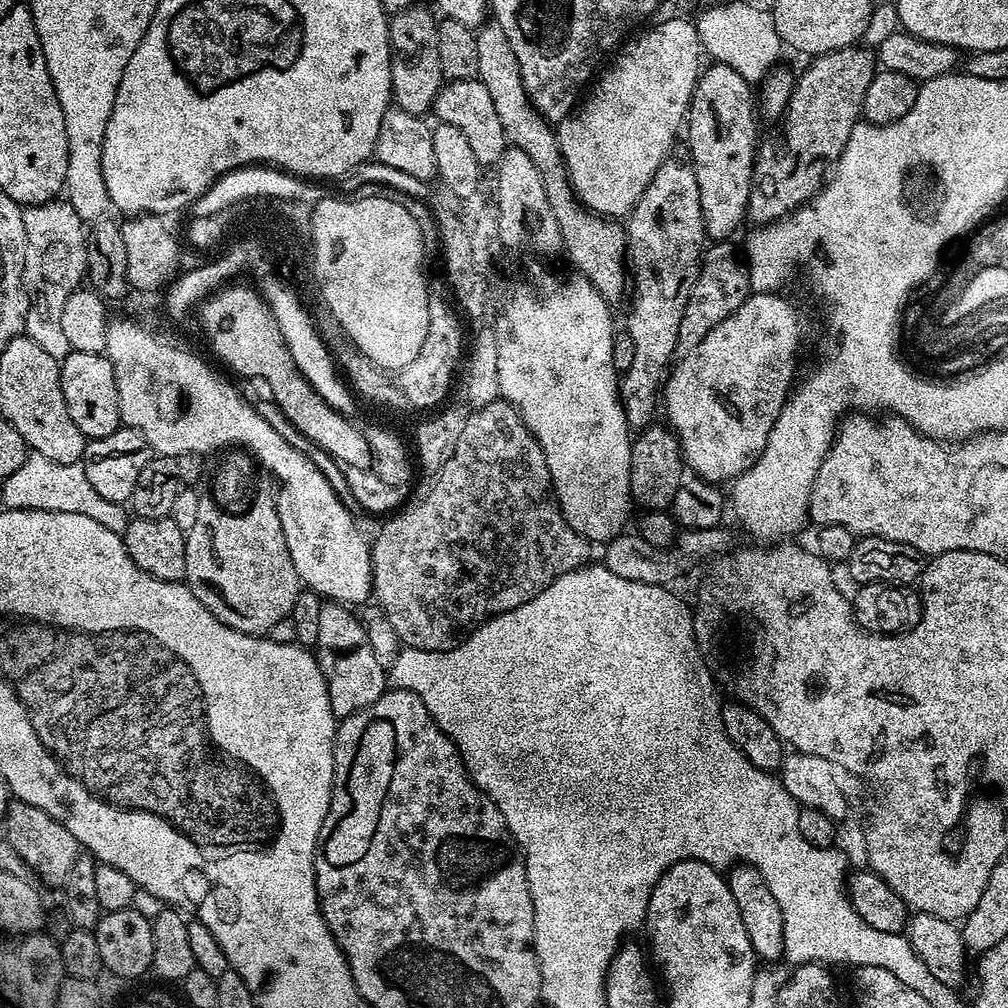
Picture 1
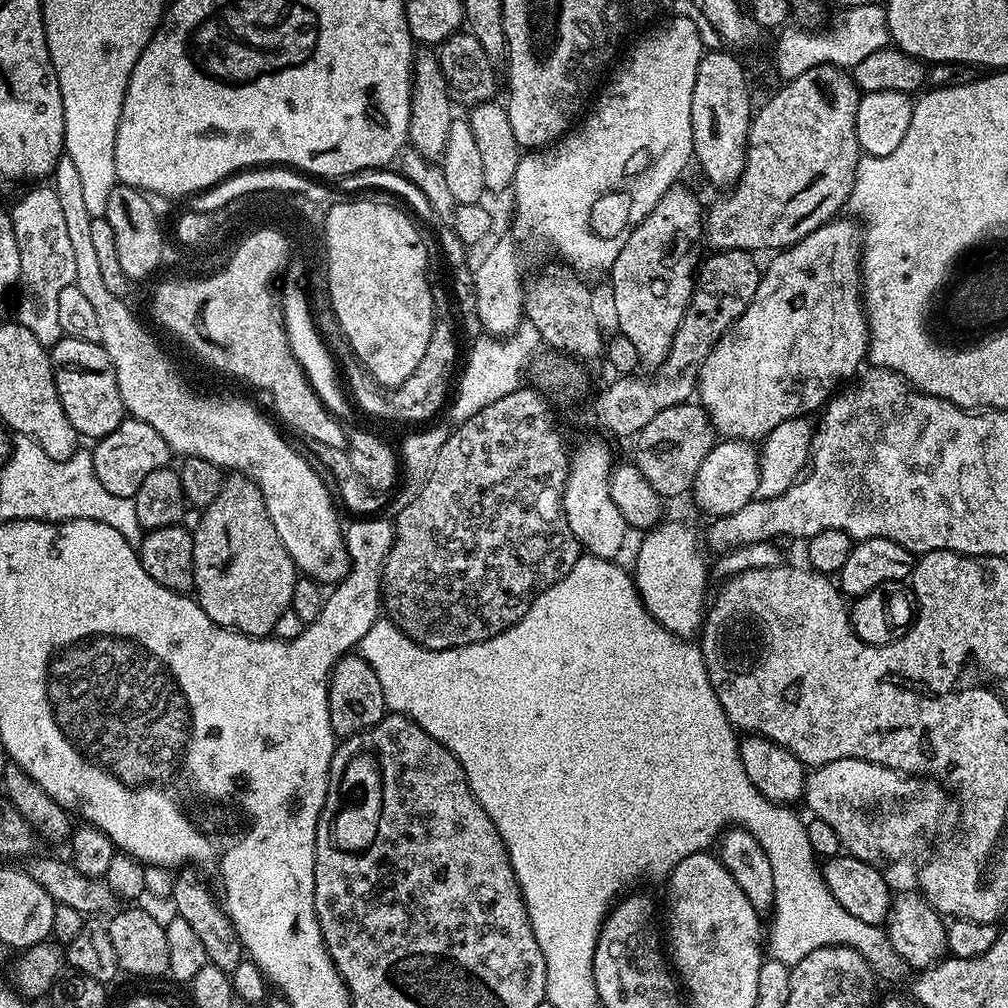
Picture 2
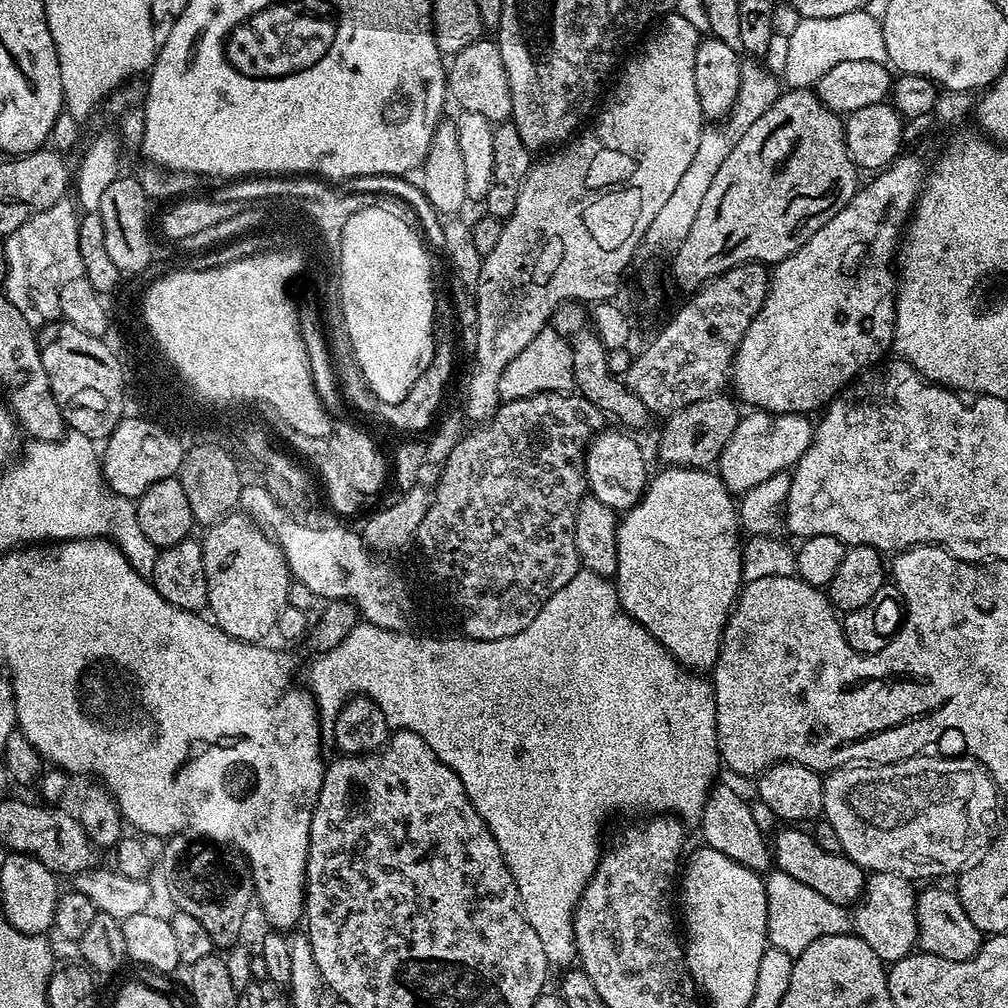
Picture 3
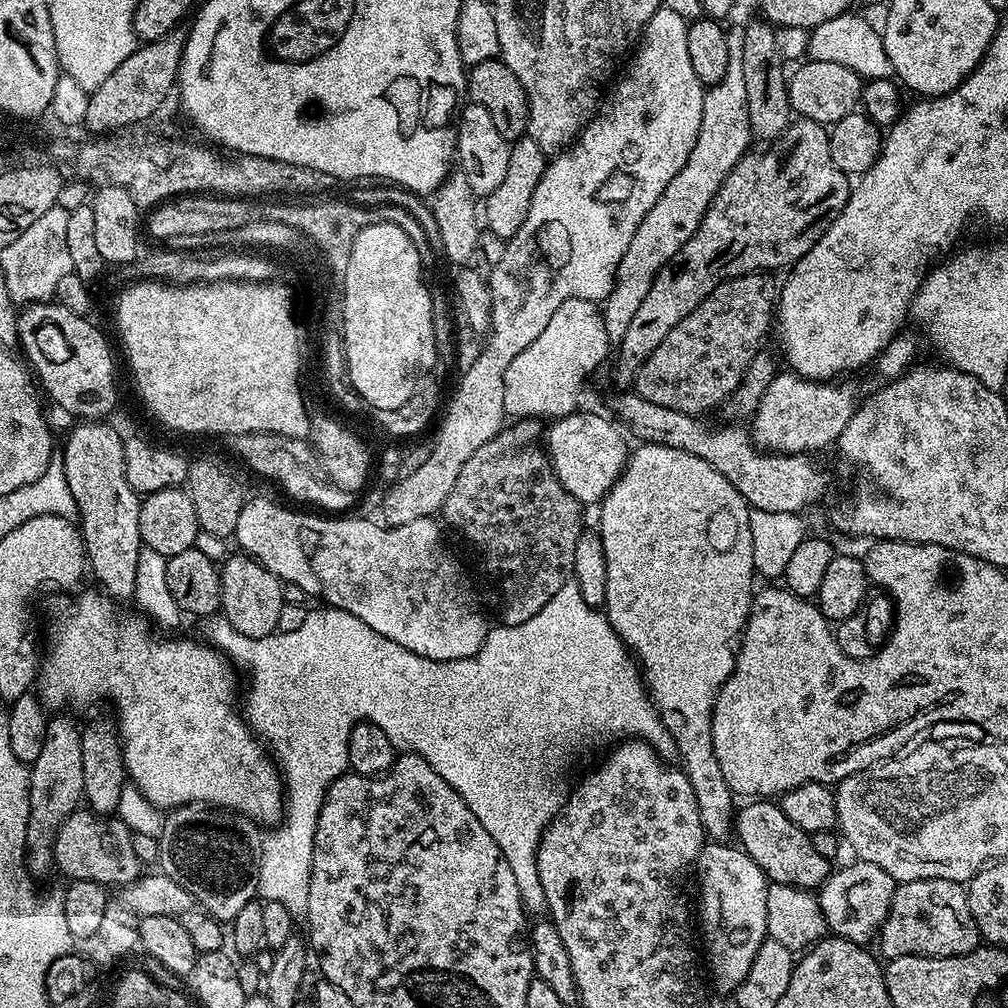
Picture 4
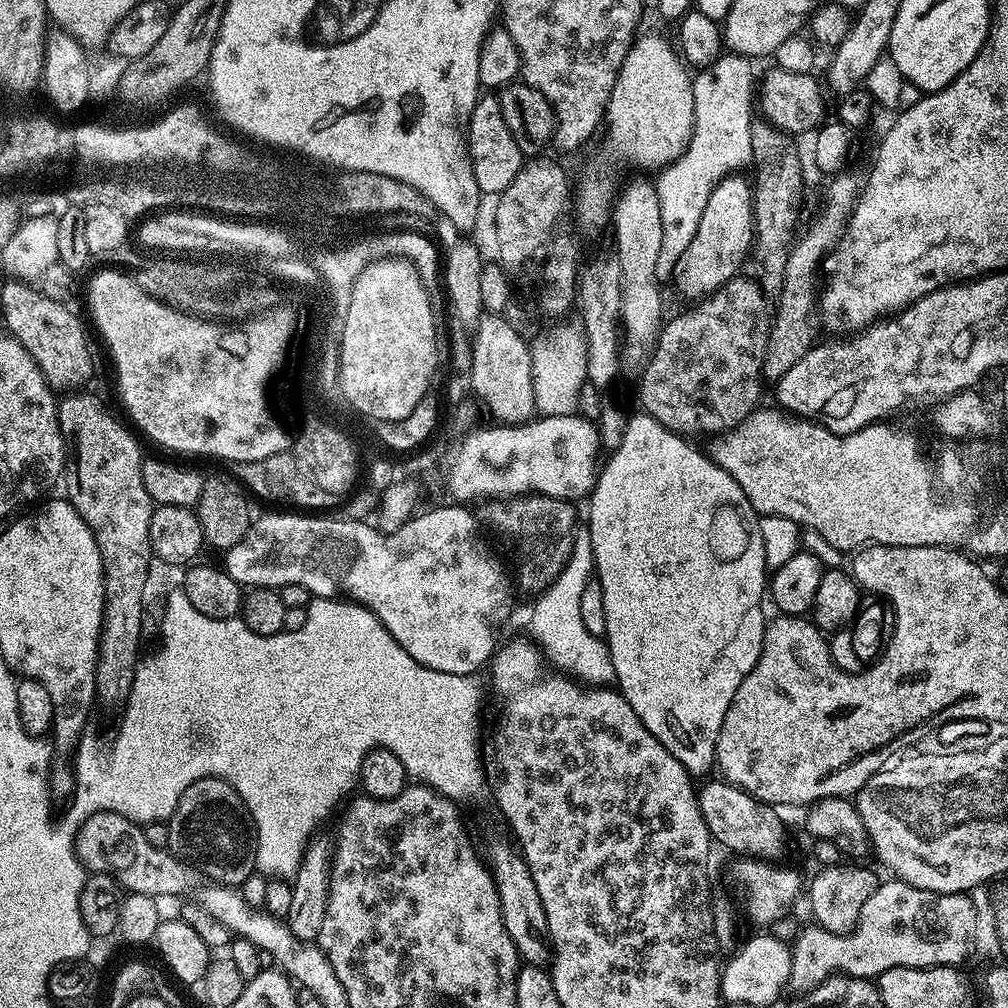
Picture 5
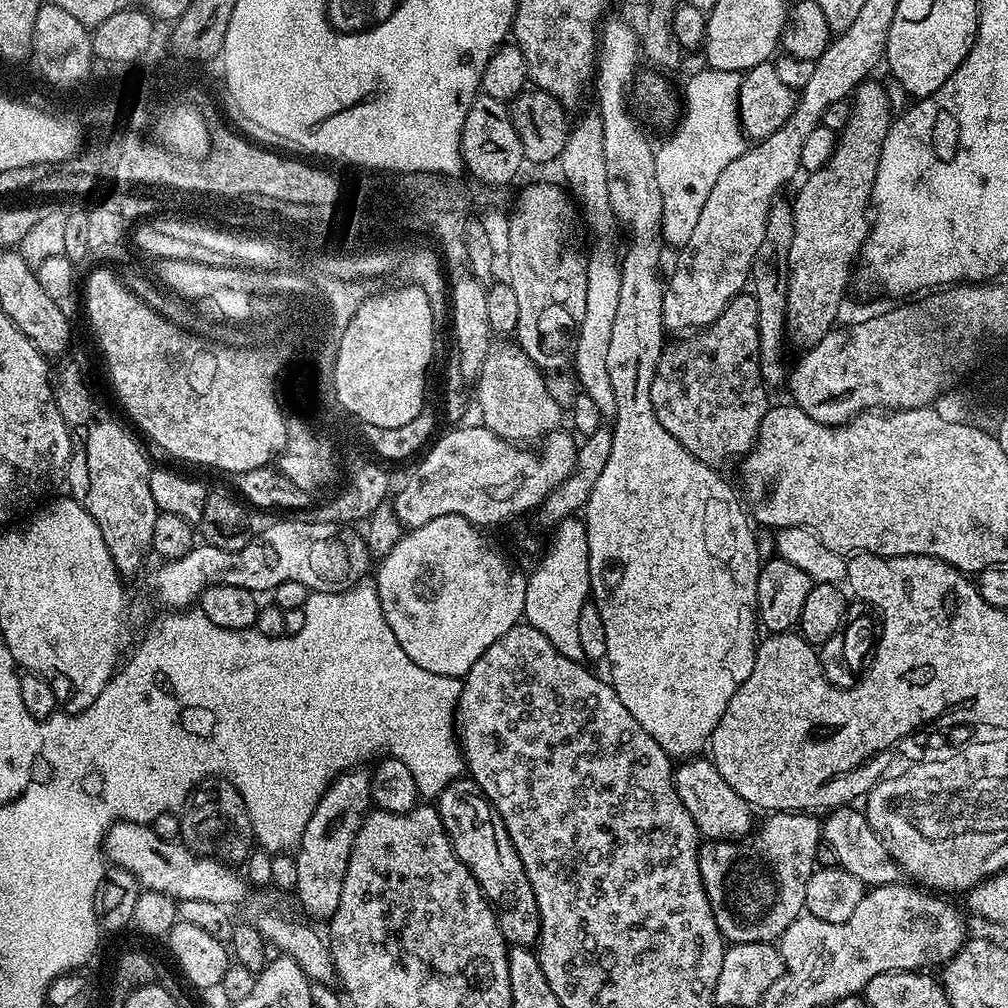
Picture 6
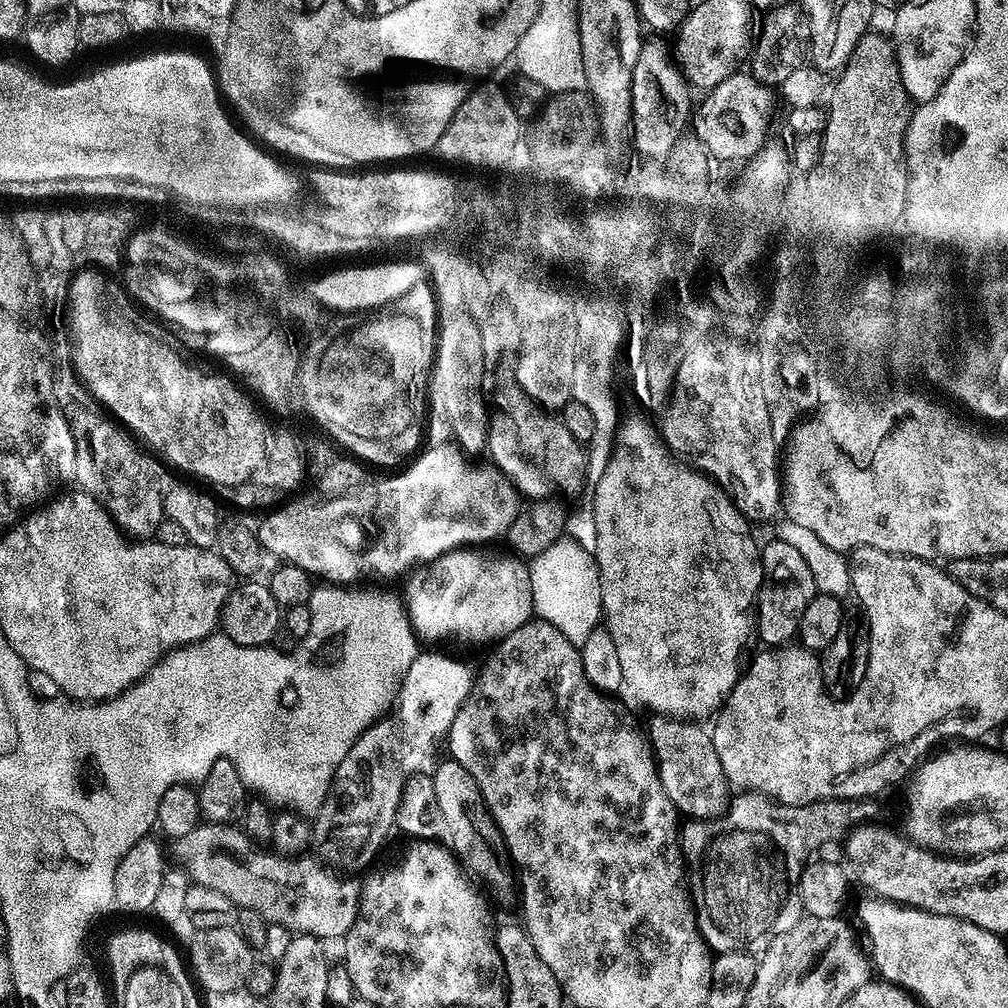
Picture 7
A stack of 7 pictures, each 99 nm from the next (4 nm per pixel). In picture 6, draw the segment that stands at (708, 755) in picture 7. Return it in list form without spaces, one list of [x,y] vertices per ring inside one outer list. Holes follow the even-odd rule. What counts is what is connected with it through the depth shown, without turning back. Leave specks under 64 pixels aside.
[[[688,758],[684,764],[675,769],[674,779],[676,793],[682,798],[682,806],[694,818],[694,826],[700,831],[701,837],[708,840],[739,840],[747,837],[753,831],[752,815],[754,809],[751,804],[740,797],[731,786],[718,774],[715,764],[704,758]]]

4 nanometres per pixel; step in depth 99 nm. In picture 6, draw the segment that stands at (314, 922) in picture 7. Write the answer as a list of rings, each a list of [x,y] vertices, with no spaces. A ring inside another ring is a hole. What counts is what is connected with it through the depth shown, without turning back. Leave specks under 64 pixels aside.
[[[129,820],[113,824],[104,835],[102,851],[109,865],[125,868],[134,874],[141,889],[161,892],[177,902],[199,898],[233,906],[242,903],[250,891],[248,880],[235,867],[223,864],[212,856],[199,855],[191,848],[185,848],[183,843],[158,838],[158,834],[154,834],[147,824],[135,824]]]

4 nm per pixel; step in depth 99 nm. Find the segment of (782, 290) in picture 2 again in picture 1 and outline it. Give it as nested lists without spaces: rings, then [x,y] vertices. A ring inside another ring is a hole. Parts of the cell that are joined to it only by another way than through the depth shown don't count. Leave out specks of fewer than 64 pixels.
[[[752,292],[730,318],[722,318],[694,350],[671,365],[662,385],[662,412],[668,415],[667,427],[680,443],[685,465],[691,471],[693,468],[699,479],[714,485],[719,485],[722,480],[731,482],[750,470],[762,450],[766,450],[766,438],[797,379],[796,355],[800,352],[803,336],[800,312],[784,294]]]

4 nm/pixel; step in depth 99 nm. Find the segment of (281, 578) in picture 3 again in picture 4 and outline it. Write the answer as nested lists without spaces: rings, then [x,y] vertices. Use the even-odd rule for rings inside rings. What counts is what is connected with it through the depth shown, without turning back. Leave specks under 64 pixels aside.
[[[235,554],[220,568],[220,606],[223,619],[238,630],[238,634],[250,638],[270,636],[278,626],[278,613],[285,604],[283,583],[270,574],[257,560],[249,556]]]

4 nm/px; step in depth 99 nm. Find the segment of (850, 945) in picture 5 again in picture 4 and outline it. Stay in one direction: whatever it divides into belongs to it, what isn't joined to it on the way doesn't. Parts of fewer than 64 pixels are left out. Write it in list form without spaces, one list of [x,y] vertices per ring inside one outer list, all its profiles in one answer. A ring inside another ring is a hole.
[[[910,880],[892,895],[892,905],[878,933],[879,955],[961,956],[981,947],[978,926],[972,923],[966,888],[955,880]]]

